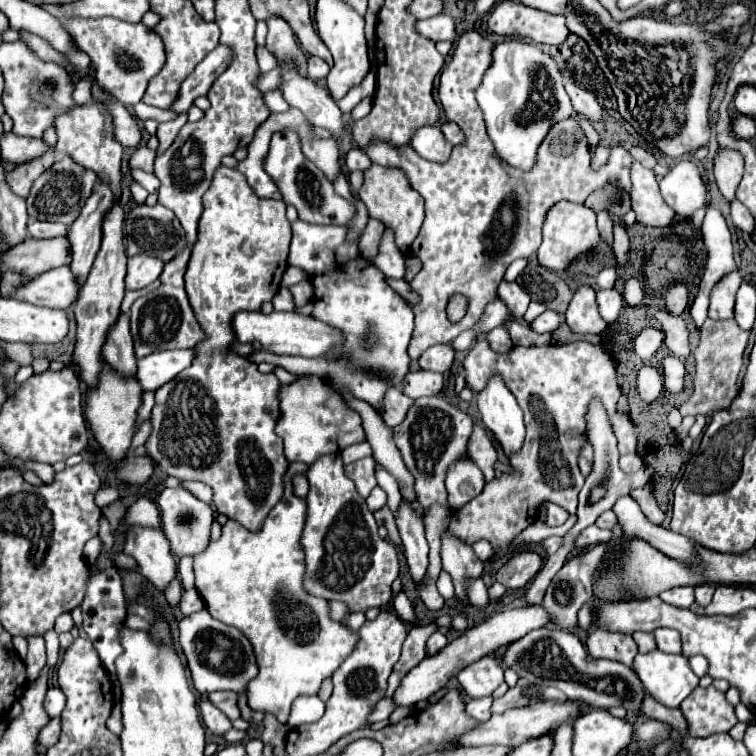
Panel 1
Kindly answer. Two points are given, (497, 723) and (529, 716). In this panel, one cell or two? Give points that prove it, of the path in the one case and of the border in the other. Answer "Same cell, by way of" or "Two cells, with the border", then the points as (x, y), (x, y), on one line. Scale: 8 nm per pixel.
Same cell, by way of (513, 719)

